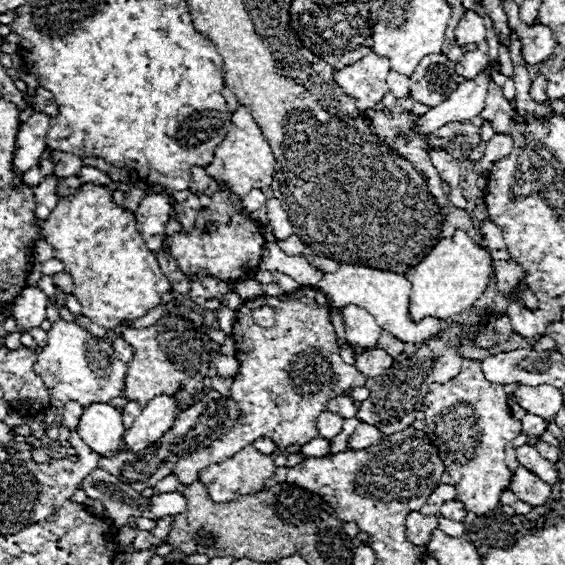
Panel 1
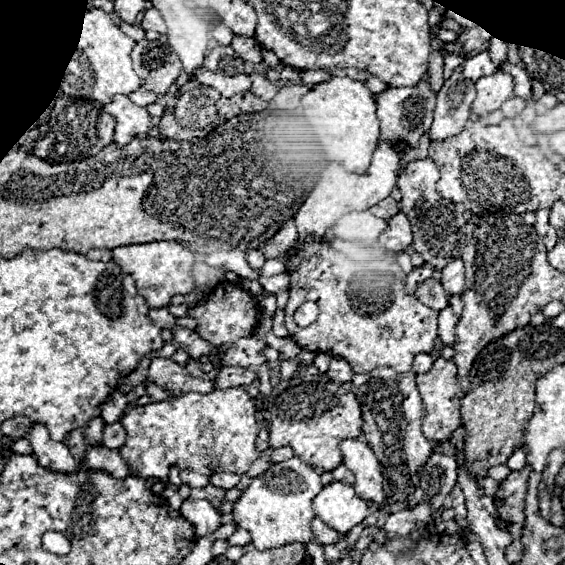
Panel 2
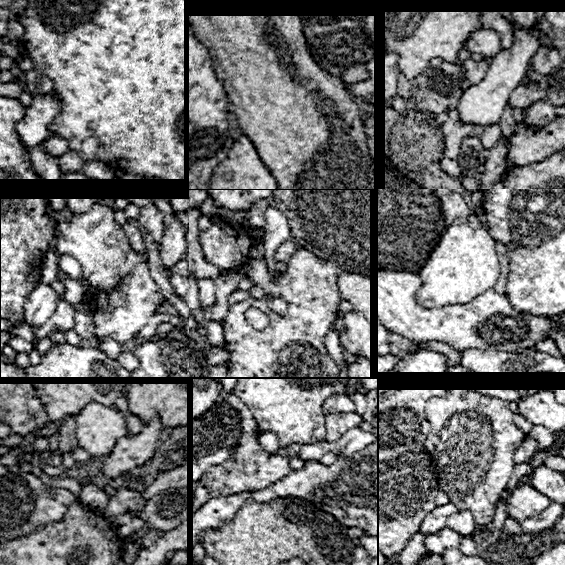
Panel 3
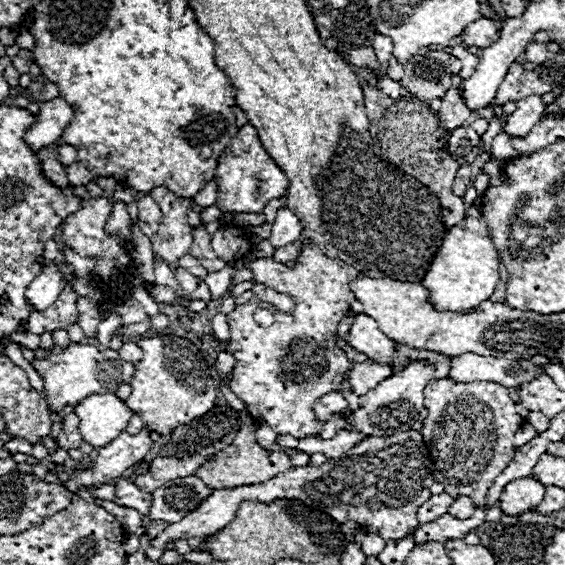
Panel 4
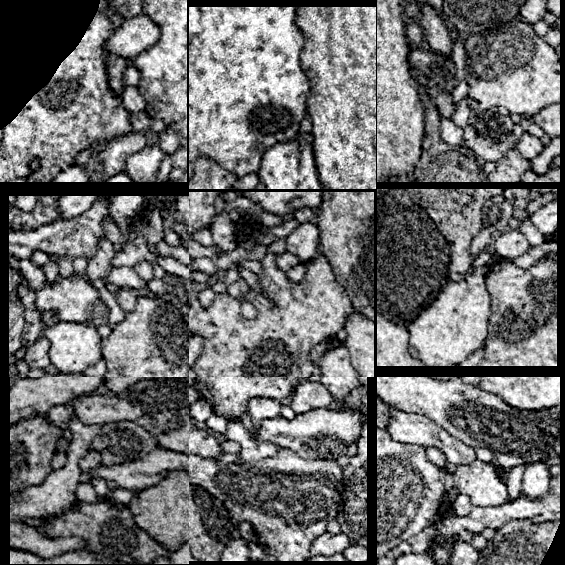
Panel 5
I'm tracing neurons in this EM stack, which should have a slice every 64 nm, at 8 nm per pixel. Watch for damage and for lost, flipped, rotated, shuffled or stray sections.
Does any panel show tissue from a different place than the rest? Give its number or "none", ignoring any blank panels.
none

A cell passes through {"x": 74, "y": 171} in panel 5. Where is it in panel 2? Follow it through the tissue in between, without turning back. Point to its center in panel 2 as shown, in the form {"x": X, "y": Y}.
{"x": 199, "y": 511}

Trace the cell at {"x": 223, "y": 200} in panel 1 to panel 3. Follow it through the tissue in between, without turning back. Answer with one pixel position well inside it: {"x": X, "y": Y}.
{"x": 224, "y": 247}

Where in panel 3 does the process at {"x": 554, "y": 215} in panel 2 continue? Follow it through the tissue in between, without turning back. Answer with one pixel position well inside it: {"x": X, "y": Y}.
{"x": 463, "y": 523}

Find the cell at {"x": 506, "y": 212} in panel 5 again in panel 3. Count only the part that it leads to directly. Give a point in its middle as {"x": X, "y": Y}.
{"x": 472, "y": 157}

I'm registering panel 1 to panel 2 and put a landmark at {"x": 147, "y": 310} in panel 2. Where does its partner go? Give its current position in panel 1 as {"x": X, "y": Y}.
{"x": 203, "y": 170}

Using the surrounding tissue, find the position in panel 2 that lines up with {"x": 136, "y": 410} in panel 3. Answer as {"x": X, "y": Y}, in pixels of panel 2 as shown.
{"x": 334, "y": 464}

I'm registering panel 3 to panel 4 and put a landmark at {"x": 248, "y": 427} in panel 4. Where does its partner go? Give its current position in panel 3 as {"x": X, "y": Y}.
{"x": 252, "y": 429}

